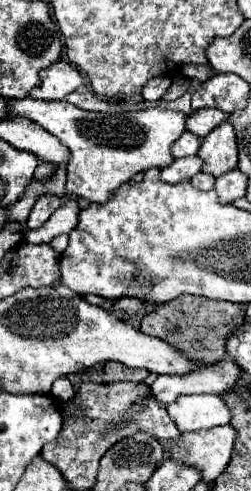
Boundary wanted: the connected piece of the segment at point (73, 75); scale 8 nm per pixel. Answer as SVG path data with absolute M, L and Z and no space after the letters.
M57 60L49 68L39 72L39 84L29 92L35 100L63 100L69 92L83 84L79 70L63 60Z

